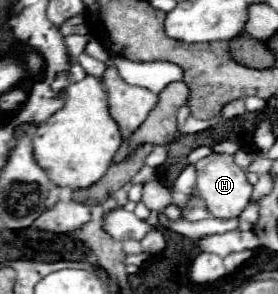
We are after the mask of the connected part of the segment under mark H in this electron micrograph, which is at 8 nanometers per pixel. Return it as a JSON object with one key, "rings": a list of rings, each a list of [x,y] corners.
{"rings":[[[212,153],[196,163],[196,189],[202,201],[206,203],[208,213],[218,219],[238,217],[248,205],[250,195],[252,195],[252,185],[246,181],[244,169],[240,169],[234,163],[232,155],[218,155],[218,153]]]}

